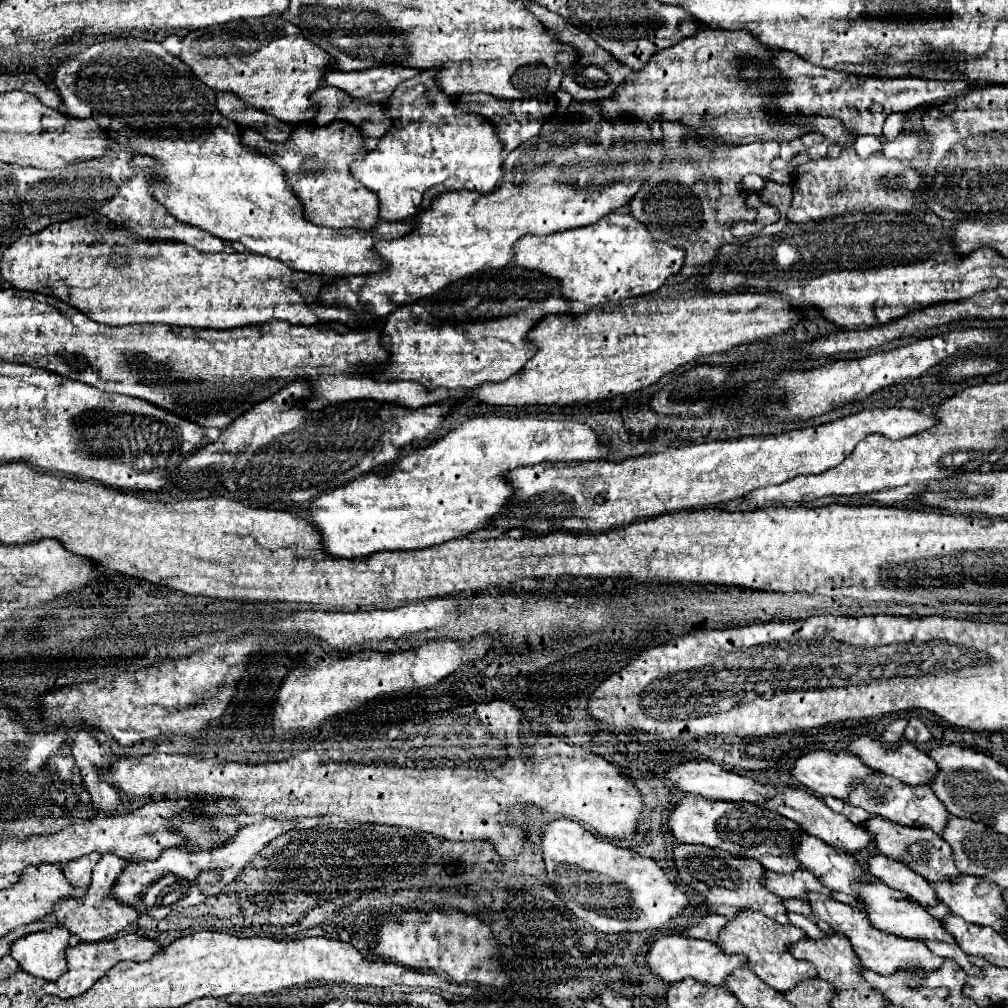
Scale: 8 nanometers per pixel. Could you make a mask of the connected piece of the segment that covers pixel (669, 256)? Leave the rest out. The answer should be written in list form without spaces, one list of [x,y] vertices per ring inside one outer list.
[[[622,211],[608,213],[608,217],[602,217],[596,225],[568,229],[546,237],[526,235],[516,241],[512,249],[514,265],[540,271],[560,283],[560,293],[568,301],[582,301],[586,305],[602,305],[608,301],[620,303],[630,297],[654,293],[684,265],[684,251],[666,243],[656,243],[640,221]]]

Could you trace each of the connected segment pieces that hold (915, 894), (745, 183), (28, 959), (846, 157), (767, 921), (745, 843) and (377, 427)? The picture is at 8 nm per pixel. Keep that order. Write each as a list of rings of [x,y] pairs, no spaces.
[[[872,855],[868,857],[868,871],[872,877],[876,877],[878,881],[886,883],[888,887],[906,893],[908,897],[912,897],[912,901],[920,903],[920,905],[936,905],[936,893],[930,887],[930,883],[916,875],[914,871],[910,871],[908,867],[904,867],[900,861],[888,859],[884,855]]]
[[[748,174],[741,183],[741,188],[744,192],[748,190],[761,191],[764,187],[764,180],[756,174]]]
[[[62,925],[30,933],[12,945],[10,955],[26,973],[54,981],[66,971],[64,949],[68,947],[68,937],[70,933]]]
[[[842,149],[836,159],[824,157],[804,163],[794,177],[794,201],[788,211],[792,223],[808,223],[820,217],[844,215],[848,209],[860,213],[872,211],[910,211],[912,191],[916,189],[916,171],[896,159],[888,159],[882,153],[872,155],[872,167],[862,161],[854,149]]]
[[[746,909],[744,913],[738,913],[736,919],[728,921],[728,925],[724,925],[720,929],[716,943],[728,955],[744,955],[750,969],[764,983],[768,983],[772,989],[778,989],[780,993],[784,993],[784,991],[792,989],[798,981],[808,979],[808,977],[816,977],[816,969],[812,967],[812,963],[798,961],[786,951],[786,945],[792,945],[792,943],[800,941],[802,937],[804,937],[802,929],[792,927],[792,925],[780,925],[780,923],[772,921],[770,917],[764,917],[764,913],[756,913],[756,911]]]
[[[688,795],[670,811],[668,829],[680,843],[702,843],[712,849],[730,851],[738,857],[752,857],[776,873],[788,873],[800,867],[792,851],[802,833],[798,823],[748,801],[712,801]]]
[[[300,379],[270,399],[256,403],[224,429],[216,443],[194,453],[182,465],[182,471],[224,471],[226,479],[222,485],[230,489],[232,497],[240,503],[286,511],[294,503],[310,501],[328,489],[344,485],[380,465],[386,465],[388,461],[394,461],[406,443],[432,433],[454,405],[454,401],[444,401],[432,407],[404,409],[376,401],[350,401],[340,403],[338,407],[330,405],[322,411],[308,411],[300,405],[308,395],[310,389],[306,381]]]

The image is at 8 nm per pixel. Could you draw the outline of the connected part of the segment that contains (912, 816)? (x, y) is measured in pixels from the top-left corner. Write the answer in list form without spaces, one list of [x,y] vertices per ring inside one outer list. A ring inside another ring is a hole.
[[[876,771],[870,773],[866,781],[860,781],[856,789],[852,789],[852,793],[848,795],[848,803],[866,809],[872,815],[882,815],[908,827],[930,827],[936,833],[942,833],[948,819],[946,807],[938,801],[938,797],[928,785],[904,785],[902,781],[896,781],[890,775],[882,775]]]

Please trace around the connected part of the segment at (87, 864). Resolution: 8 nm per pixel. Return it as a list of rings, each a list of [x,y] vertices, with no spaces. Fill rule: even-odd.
[[[90,853],[90,855],[80,857],[80,861],[64,863],[64,873],[68,873],[68,881],[72,881],[72,885],[76,885],[76,897],[74,899],[84,897],[84,893],[90,889],[92,869],[100,861],[100,857],[102,857],[100,853]]]

